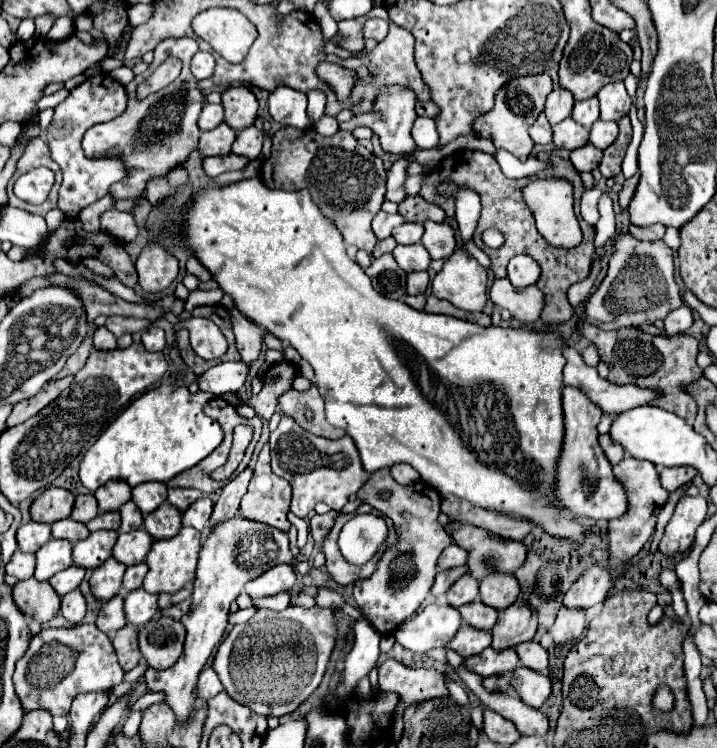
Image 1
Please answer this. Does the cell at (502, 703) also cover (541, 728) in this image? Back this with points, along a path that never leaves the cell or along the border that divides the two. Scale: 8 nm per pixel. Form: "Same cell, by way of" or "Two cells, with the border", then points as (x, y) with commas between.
Same cell, by way of (522, 712)

